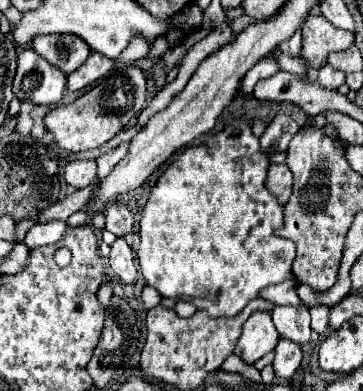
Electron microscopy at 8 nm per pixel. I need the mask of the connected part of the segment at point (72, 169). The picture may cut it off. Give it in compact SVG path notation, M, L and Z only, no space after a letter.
M76 160L66 164L64 180L68 186L86 188L98 180L96 176L96 160Z

